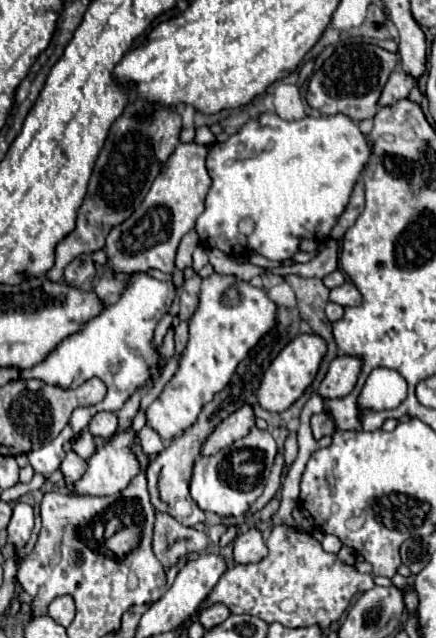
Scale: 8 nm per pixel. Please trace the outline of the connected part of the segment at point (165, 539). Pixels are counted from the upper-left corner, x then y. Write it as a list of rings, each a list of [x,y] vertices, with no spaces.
[[[157,513],[153,553],[165,571],[171,569],[187,553],[203,553],[207,545],[209,537],[205,533],[173,521],[173,517],[167,513]]]

